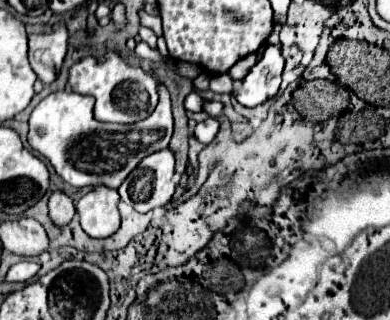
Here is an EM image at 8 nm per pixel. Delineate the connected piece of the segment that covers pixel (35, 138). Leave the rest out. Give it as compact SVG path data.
M159 86L159 104L153 110L153 114L141 122L135 124L105 124L93 118L93 98L75 94L71 90L57 90L51 92L47 98L43 98L35 110L29 116L29 134L27 142L33 150L43 154L55 172L71 186L83 188L83 186L97 186L105 184L109 188L119 188L121 182L127 178L127 174L145 158L147 154L153 154L155 150L163 150L169 146L173 134L173 114L171 114L171 100L167 88Z

